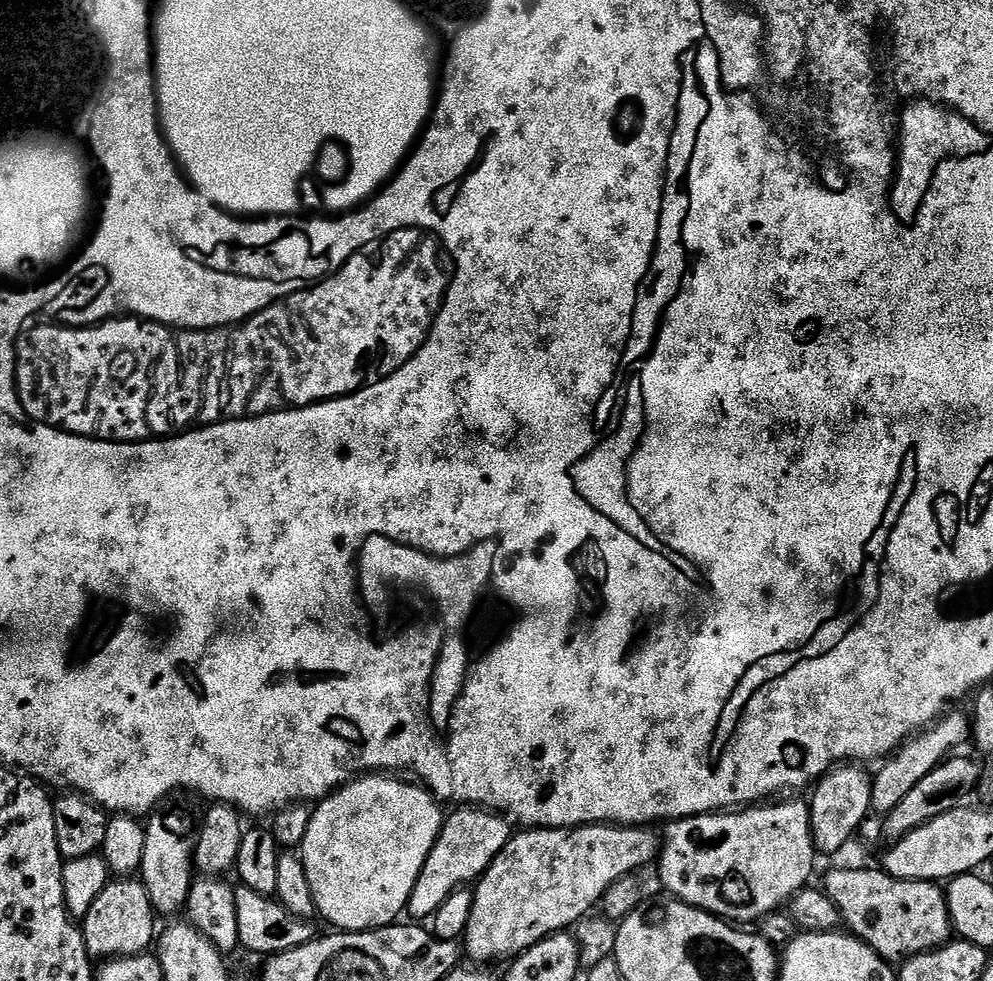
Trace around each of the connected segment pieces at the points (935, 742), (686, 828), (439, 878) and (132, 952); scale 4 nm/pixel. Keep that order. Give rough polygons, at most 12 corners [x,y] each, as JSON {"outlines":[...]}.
{"outlines":[[[949,711],[905,740],[872,776],[887,814],[959,749],[969,717]],[[807,803],[674,820],[669,897],[752,926],[809,887]],[[456,806],[408,899],[432,918],[514,835],[495,811]],[[139,878],[109,879],[82,918],[89,956],[138,956],[158,917]]]}

